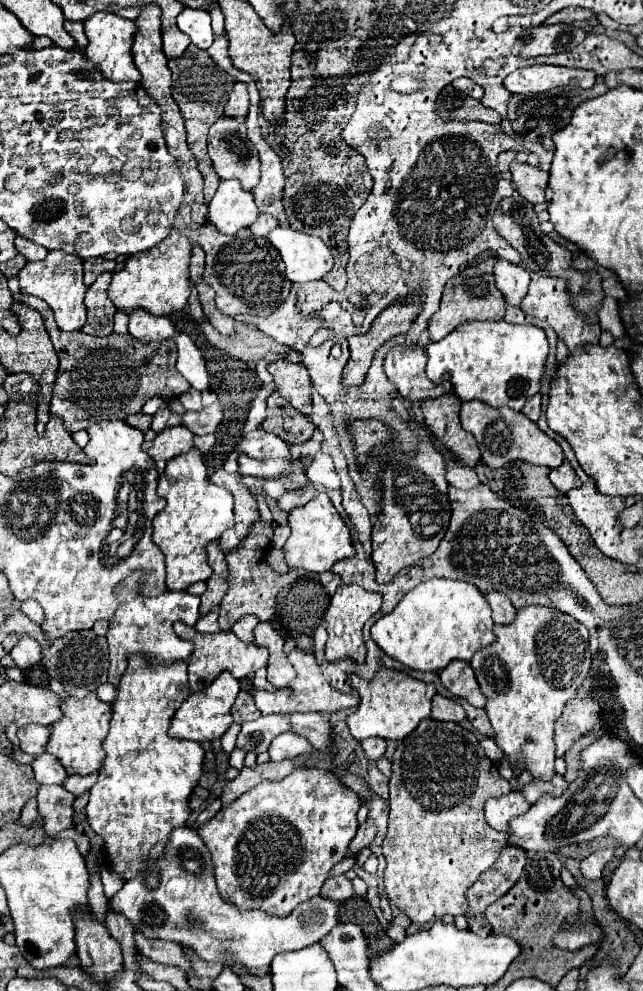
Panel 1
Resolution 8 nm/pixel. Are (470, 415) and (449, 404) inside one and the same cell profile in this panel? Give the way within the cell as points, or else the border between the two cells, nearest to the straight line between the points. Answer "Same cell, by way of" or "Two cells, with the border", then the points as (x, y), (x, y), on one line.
Two cells, with the border (462, 402), (460, 410), (461, 427), (471, 433), (477, 440), (481, 452), (481, 462)

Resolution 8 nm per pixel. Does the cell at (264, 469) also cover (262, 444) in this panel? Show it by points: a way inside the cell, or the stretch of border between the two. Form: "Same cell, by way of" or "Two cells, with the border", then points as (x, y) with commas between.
Two cells, with the border (239, 451), (246, 453), (249, 457), (252, 457), (253, 459), (260, 460), (271, 460), (272, 458), (291, 458)

